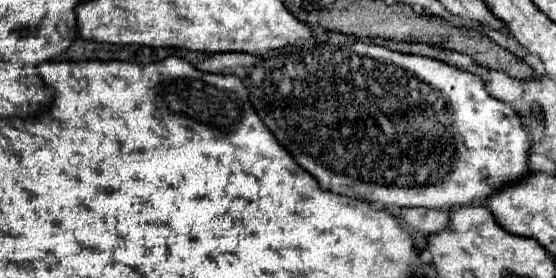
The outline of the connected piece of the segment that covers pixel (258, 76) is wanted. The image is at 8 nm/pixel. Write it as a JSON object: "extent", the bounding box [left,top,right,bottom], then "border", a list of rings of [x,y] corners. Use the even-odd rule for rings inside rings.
{"extent":[248,41,530,211],"border":[[[364,41],[292,45],[290,51],[288,49],[278,51],[274,53],[274,57],[266,57],[258,63],[254,73],[248,77],[248,91],[250,91],[250,101],[254,109],[258,111],[260,119],[264,119],[262,123],[278,137],[278,143],[292,155],[292,159],[302,169],[306,169],[320,183],[322,189],[334,191],[338,195],[358,197],[362,201],[380,203],[384,207],[430,207],[430,209],[446,211],[446,209],[470,205],[478,199],[486,199],[488,195],[492,195],[494,189],[530,173],[526,165],[530,139],[518,113],[510,105],[490,97],[480,77],[468,71],[462,71],[458,67],[452,67],[448,63],[442,63],[438,59],[430,59],[422,55],[406,55],[406,53],[398,53],[388,47],[380,47],[380,45],[372,45]]]}

